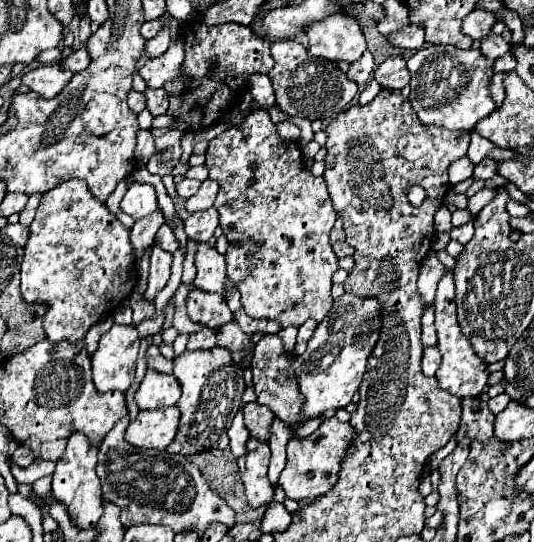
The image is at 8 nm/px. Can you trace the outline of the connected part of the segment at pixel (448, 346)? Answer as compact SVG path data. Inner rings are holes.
M448 270L440 284L438 284L438 290L436 290L436 300L434 300L434 310L436 310L436 332L438 332L438 348L440 348L440 354L442 354L442 364L436 372L436 378L440 382L440 386L444 390L448 390L450 394L458 396L458 398L468 398L468 396L478 396L482 394L484 386L486 386L486 380L488 380L488 364L478 358L474 354L474 348L470 344L470 340L462 334L460 330L460 324L456 320L456 302L454 302L454 294L456 294L456 288L454 288L454 278L452 278L452 272Z

